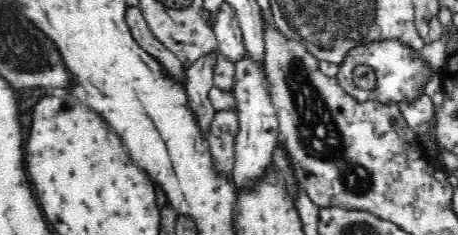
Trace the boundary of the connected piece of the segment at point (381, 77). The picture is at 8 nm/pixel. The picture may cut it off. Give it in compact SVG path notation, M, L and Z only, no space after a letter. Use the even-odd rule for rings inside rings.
M383 37L371 41L369 44L355 45L344 56L344 59L337 64L339 70L336 78L337 84L345 91L345 94L354 98L356 102L365 103L373 99L386 104L387 106L401 106L401 104L415 104L421 96L426 93L428 85L434 85L438 81L438 71L427 65L425 57L421 55L421 49L407 45L405 41L395 37ZM357 66L371 66L376 75L376 93L361 89L353 81L353 70Z

